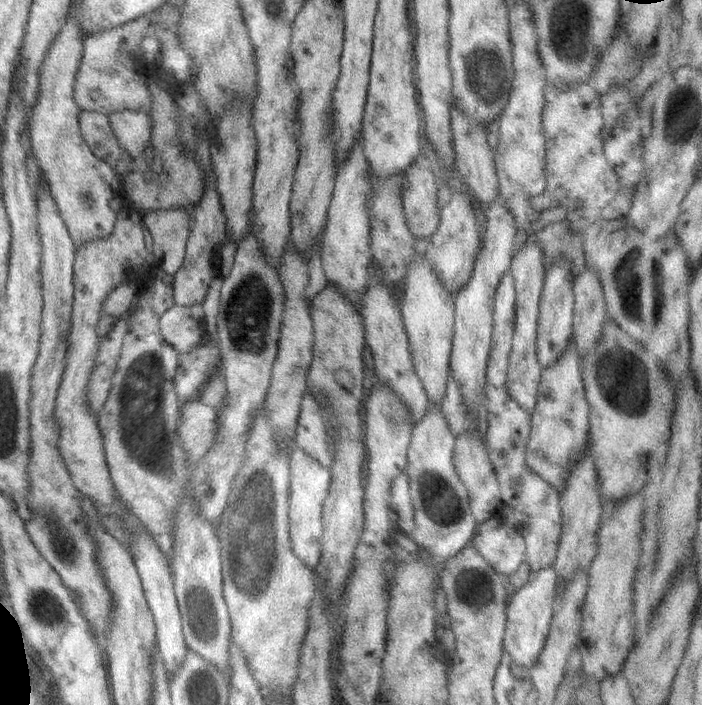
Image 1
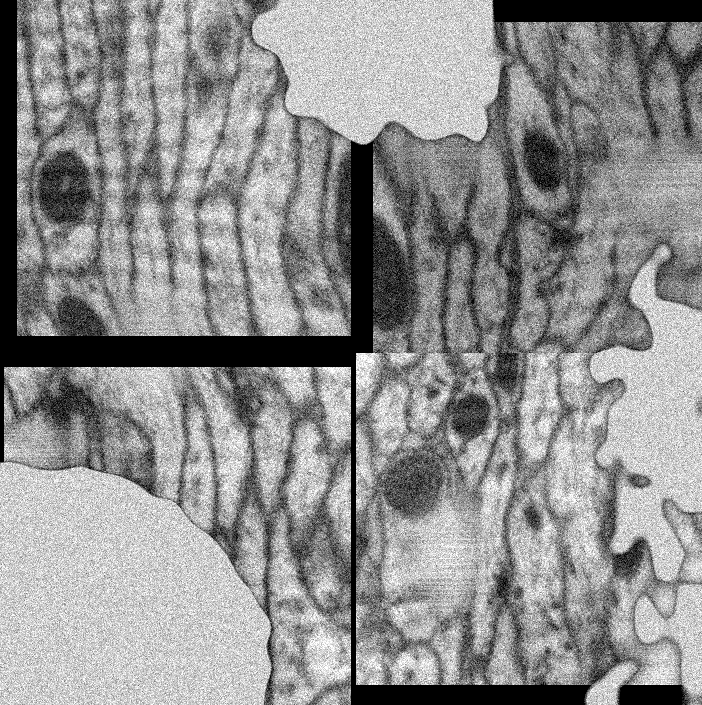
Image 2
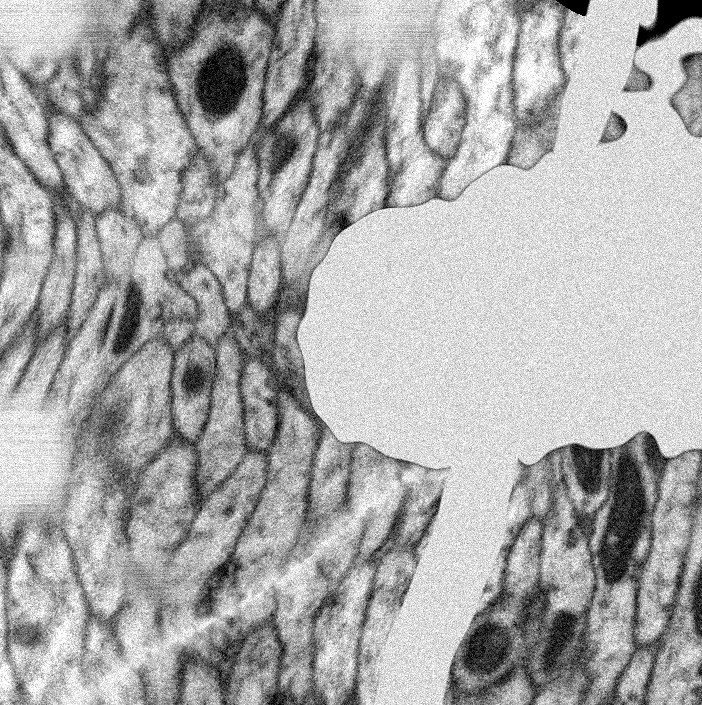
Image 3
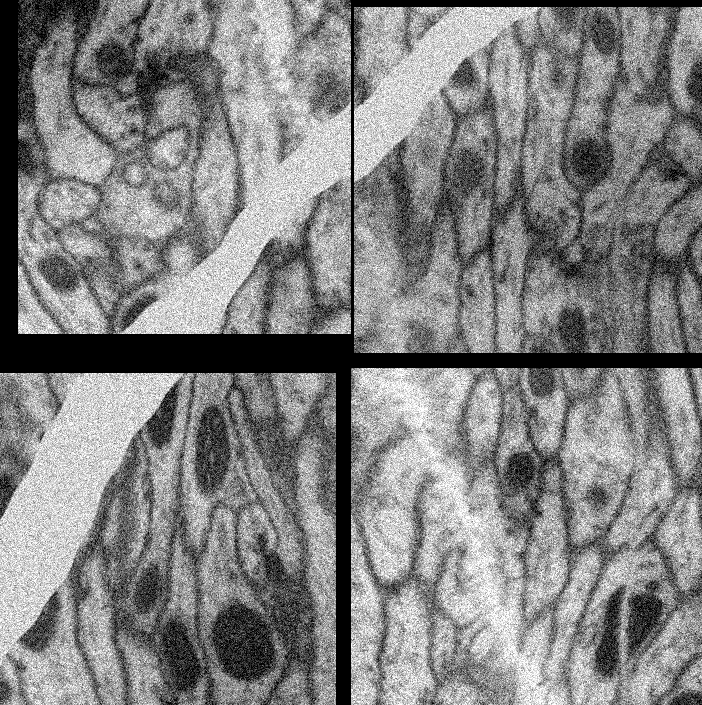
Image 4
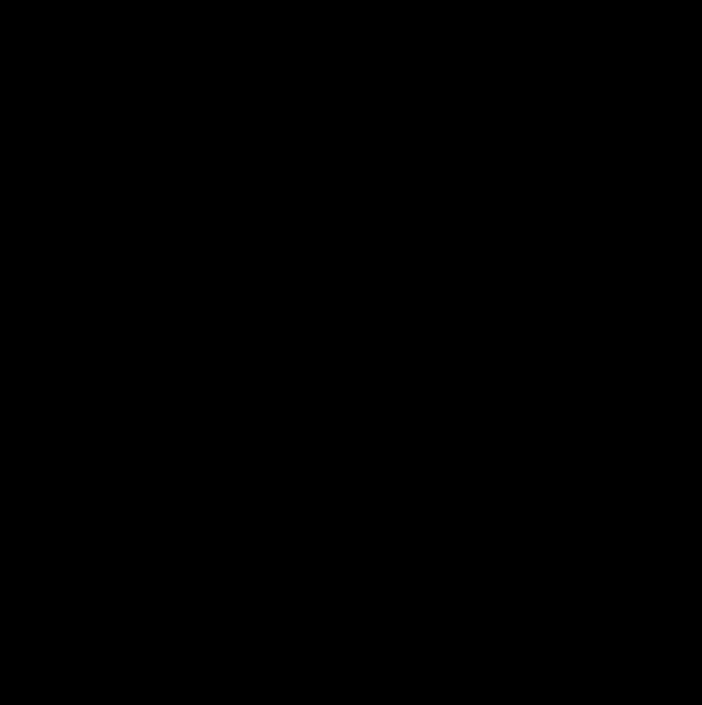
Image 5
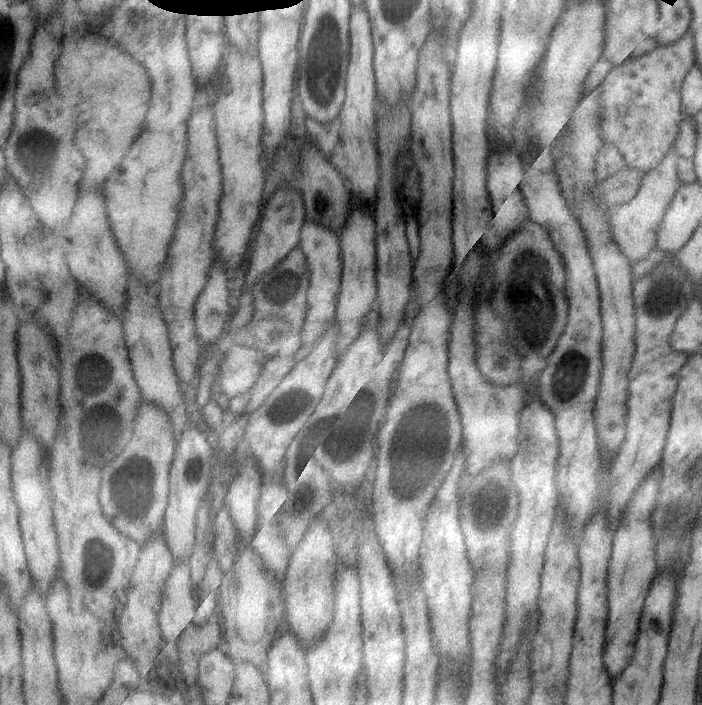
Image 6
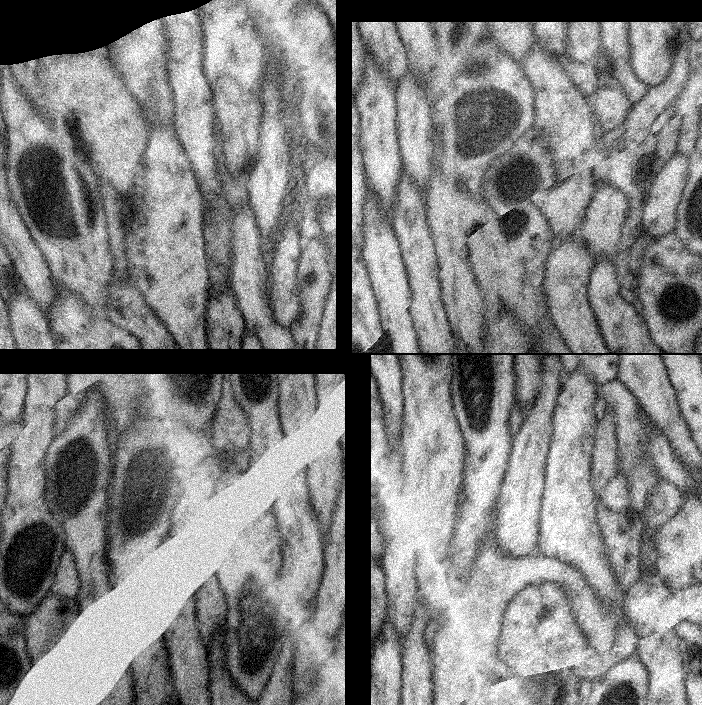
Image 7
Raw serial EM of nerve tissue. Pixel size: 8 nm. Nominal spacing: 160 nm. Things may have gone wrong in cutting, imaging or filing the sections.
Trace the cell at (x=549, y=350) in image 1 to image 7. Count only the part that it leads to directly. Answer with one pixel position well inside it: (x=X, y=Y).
(x=169, y=264)

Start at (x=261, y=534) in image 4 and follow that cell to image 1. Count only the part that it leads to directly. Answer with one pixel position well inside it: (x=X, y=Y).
(x=308, y=479)

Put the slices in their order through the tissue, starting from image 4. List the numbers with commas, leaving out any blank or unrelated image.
4, 3, 1, 7, 6, 2

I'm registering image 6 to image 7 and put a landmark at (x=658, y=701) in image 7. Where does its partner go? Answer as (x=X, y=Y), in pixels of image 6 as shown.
(x=607, y=369)

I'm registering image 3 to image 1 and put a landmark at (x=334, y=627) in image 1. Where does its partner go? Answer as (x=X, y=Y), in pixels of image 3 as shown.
(x=369, y=674)

